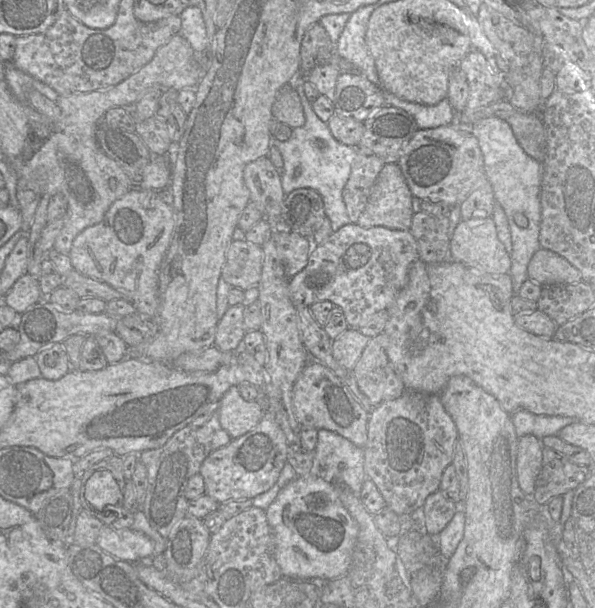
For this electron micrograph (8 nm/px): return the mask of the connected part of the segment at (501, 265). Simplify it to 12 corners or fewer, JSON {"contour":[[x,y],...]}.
{"contour":[[493,217],[461,220],[448,260],[493,275],[511,269]]}

